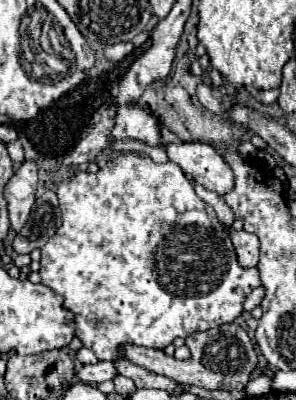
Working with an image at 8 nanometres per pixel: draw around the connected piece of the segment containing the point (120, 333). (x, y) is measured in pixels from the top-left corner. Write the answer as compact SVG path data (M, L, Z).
M116 153L104 169L98 169L96 173L80 171L74 175L68 183L60 183L56 189L60 211L62 211L62 227L56 231L56 235L42 247L42 259L40 259L40 277L42 283L56 293L64 297L64 305L76 313L76 337L84 343L84 347L92 349L98 359L102 361L116 361L120 359L120 351L124 345L140 345L150 349L164 349L168 347L176 337L188 337L198 331L208 331L212 327L220 327L224 323L232 323L244 309L244 299L252 293L252 289L260 287L260 277L256 269L242 269L236 261L236 253L232 247L232 241L228 237L228 229L218 221L214 209L206 205L194 191L194 185L190 179L182 173L182 169L176 163L154 163L148 155L140 153Z

